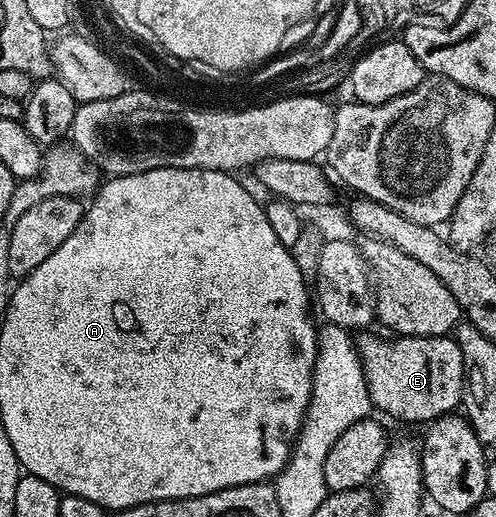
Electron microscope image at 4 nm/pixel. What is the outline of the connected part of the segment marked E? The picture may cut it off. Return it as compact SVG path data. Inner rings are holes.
M362 333L357 336L358 356L362 362L364 369L364 377L368 385L368 393L370 394L371 404L375 408L378 407L386 415L391 415L394 419L403 419L406 423L422 423L429 424L431 421L441 419L444 415L457 412L462 401L462 389L466 385L466 370L464 369L464 357L460 353L460 345L457 338L447 337L445 335L404 335L401 337L390 337L394 339L381 339L378 335L366 335L370 333Z

